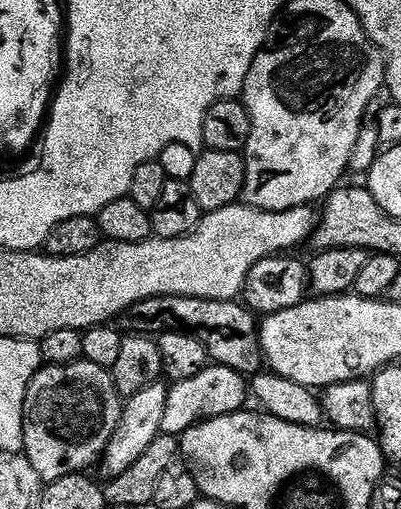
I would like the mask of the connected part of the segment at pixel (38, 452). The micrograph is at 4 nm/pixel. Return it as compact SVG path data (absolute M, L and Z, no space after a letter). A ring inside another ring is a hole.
M85 359L72 364L47 364L29 382L27 397L23 403L23 449L22 455L37 470L45 482L60 480L66 476L86 473L100 463L103 451L109 446L117 426L123 420L124 397L119 395L115 379L108 369Z

